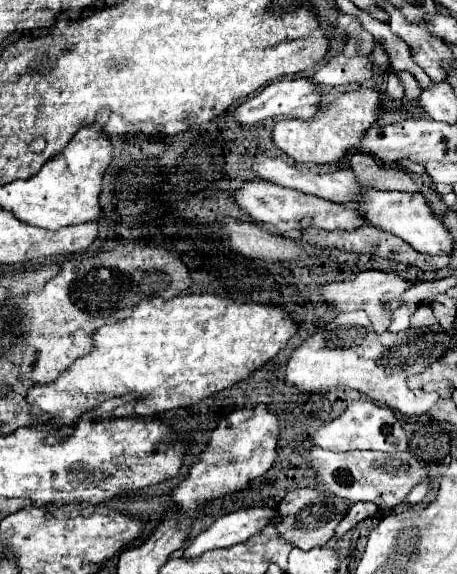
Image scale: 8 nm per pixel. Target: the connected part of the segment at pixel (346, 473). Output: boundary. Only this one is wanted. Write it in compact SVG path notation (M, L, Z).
M322 448L310 450L312 468L318 474L316 490L348 498L352 502L370 500L382 510L392 510L406 502L408 492L420 482L428 482L426 466L410 452L374 452L374 450L350 450L350 452L330 452Z

